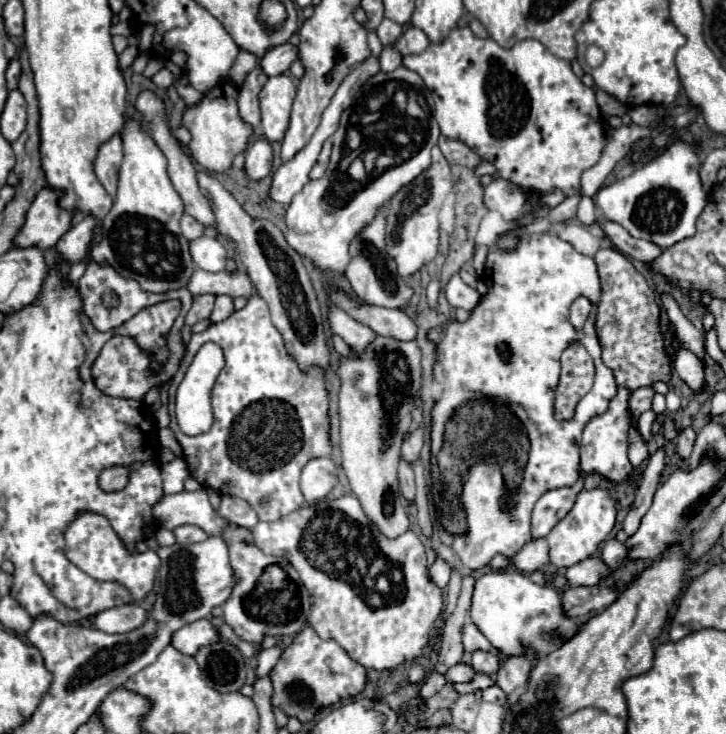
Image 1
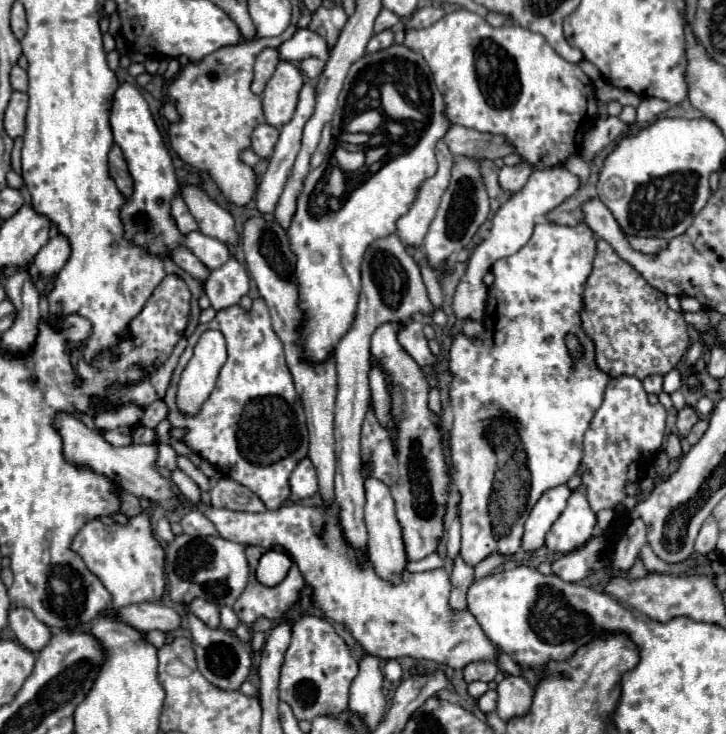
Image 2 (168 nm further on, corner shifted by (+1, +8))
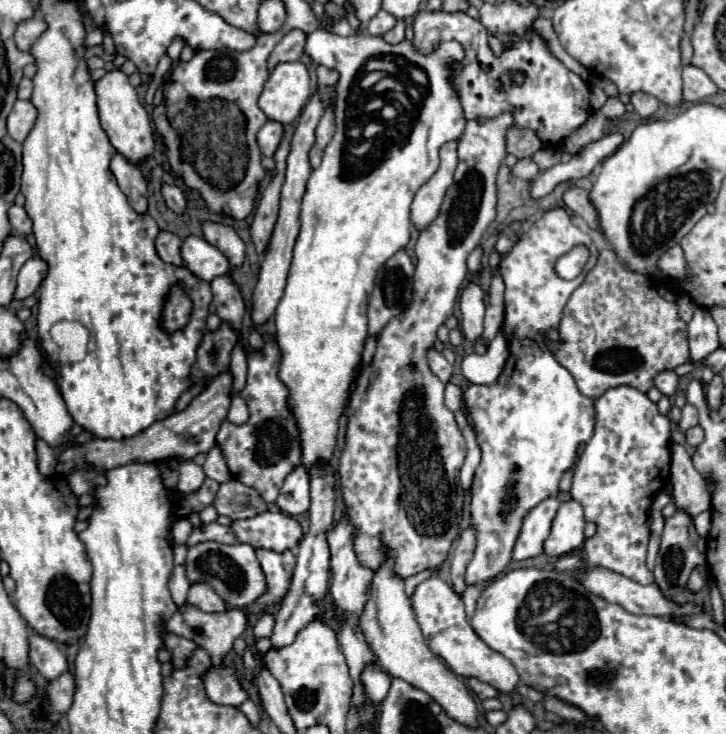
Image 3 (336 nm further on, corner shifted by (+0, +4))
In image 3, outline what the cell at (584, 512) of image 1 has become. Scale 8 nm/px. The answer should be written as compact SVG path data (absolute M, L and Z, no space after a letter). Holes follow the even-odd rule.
M577 501L561 503L561 507L553 517L551 533L543 543L545 553L549 557L563 557L573 553L585 541L583 529L585 529L585 519L581 505L577 505Z

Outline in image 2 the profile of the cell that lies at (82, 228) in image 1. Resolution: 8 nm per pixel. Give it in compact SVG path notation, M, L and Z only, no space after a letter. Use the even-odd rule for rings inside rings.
M56 233L54 237L50 237L50 241L40 249L40 253L30 263L32 279L36 281L40 275L46 275L46 277L56 275L66 265L70 251L72 249L70 249L70 241L66 235Z

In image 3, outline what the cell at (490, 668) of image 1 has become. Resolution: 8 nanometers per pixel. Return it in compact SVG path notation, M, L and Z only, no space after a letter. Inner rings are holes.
M467 679L467 687L469 687L481 701L493 699L493 697L499 695L497 689L493 689L491 685L487 685L487 683L483 683L483 681L477 681L477 679Z

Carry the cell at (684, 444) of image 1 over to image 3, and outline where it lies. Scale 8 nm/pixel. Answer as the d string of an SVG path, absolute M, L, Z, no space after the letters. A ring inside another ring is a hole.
M687 403L681 411L683 411L683 415L681 415L681 421L679 421L679 429L685 433L689 427L697 425L697 409Z

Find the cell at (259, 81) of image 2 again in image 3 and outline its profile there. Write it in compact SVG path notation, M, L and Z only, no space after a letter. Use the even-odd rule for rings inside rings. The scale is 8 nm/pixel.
M293 29L289 31L273 49L271 57L269 57L269 69L273 69L277 63L285 63L285 61L299 61L303 55L303 47L305 47L307 35L301 29Z

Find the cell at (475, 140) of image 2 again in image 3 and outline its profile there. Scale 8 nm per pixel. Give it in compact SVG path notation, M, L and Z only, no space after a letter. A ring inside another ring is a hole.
M511 127L507 131L507 153L513 153L515 157L531 157L543 147L541 139L531 129L515 129Z

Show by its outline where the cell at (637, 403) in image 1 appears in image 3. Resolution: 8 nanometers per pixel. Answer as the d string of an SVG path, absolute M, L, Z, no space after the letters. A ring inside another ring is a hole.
M665 371L665 373L659 373L659 375L655 377L655 387L657 387L663 395L667 395L667 397L675 395L677 383L679 383L679 375L677 375L675 371Z

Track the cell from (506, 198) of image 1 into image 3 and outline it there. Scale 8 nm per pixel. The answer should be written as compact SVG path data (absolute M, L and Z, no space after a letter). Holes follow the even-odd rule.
M523 157L523 159L519 159L519 161L515 163L513 173L515 173L515 177L517 177L517 179L531 181L531 179L539 173L539 167L537 167L537 163L533 163L533 159L531 159L531 157Z

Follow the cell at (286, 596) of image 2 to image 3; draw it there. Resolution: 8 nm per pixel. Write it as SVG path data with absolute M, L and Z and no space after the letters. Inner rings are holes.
M257 549L257 559L261 561L263 573L267 577L267 593L247 609L249 613L263 611L263 607L283 599L295 569L295 555L291 551L277 553L271 549Z

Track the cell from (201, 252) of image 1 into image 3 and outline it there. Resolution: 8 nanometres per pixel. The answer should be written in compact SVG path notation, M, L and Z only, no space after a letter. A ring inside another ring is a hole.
M187 237L181 245L183 265L201 281L211 283L215 277L227 275L231 265L227 257L201 237Z

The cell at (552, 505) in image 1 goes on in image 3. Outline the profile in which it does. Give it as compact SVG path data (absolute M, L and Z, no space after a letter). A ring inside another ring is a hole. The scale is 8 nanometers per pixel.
M549 497L525 515L523 527L521 527L519 537L515 541L515 547L513 547L513 559L515 561L537 557L543 553L543 541L549 535L551 521L553 521L559 505L561 505L559 499Z

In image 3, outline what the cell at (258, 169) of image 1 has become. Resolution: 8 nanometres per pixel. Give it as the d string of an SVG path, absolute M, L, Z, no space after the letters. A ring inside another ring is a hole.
M267 121L269 125L263 125L259 135L257 135L257 141L259 141L259 147L263 151L263 155L267 157L273 157L279 143L281 143L281 137L283 137L283 125L277 123L277 121Z

